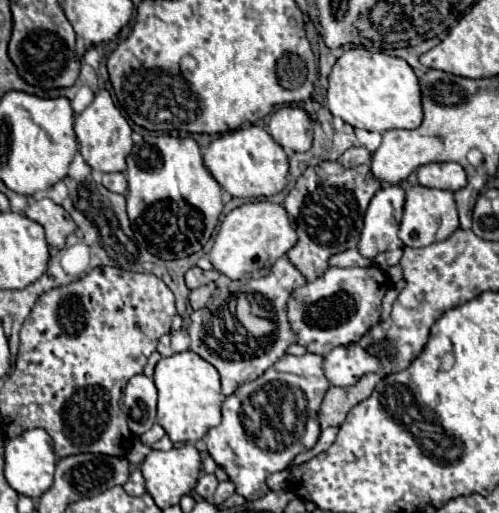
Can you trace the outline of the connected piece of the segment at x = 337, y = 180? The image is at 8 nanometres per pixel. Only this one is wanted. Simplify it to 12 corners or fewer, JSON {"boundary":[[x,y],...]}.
{"boundary":[[368,165],[308,167],[284,199],[288,261],[314,281],[354,249],[380,181]]}

